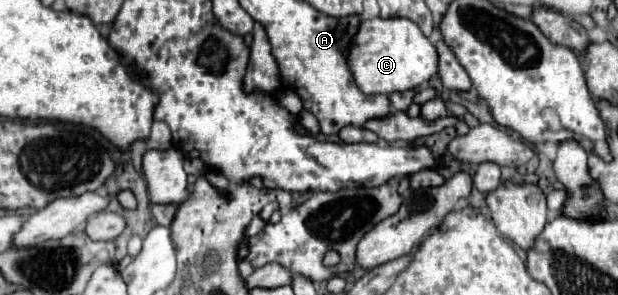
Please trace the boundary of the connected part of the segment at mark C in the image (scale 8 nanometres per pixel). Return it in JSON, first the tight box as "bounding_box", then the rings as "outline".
{"bounding_box":[349,18,437,94],"outline":[[[407,18],[363,20],[349,50],[349,68],[363,94],[391,94],[415,90],[437,74],[437,48],[423,36],[419,26]]]}

